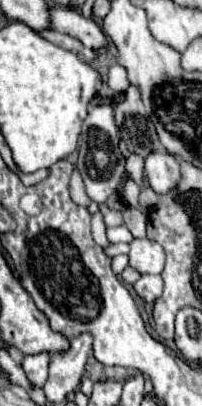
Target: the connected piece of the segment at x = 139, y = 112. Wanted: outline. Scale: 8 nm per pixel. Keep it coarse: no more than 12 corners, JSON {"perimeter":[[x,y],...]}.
{"perimeter":[[130,86],[120,104],[114,104],[118,128],[126,116],[144,116],[140,90]]}

